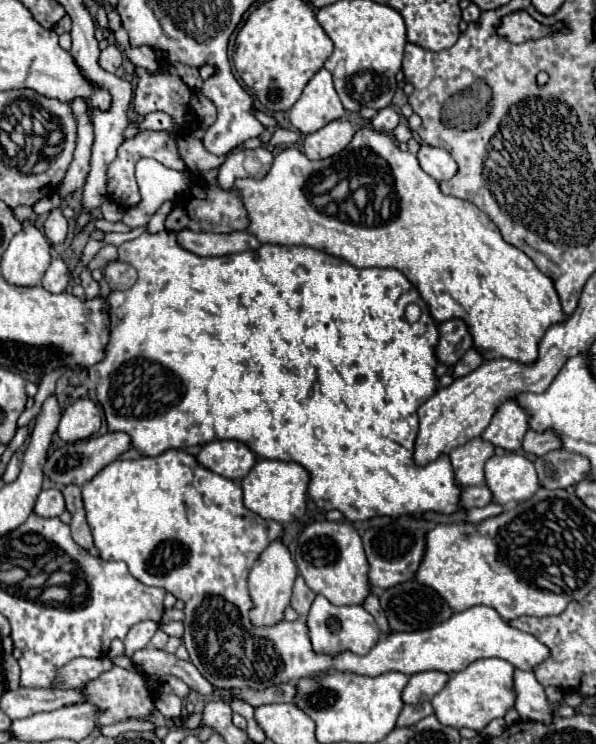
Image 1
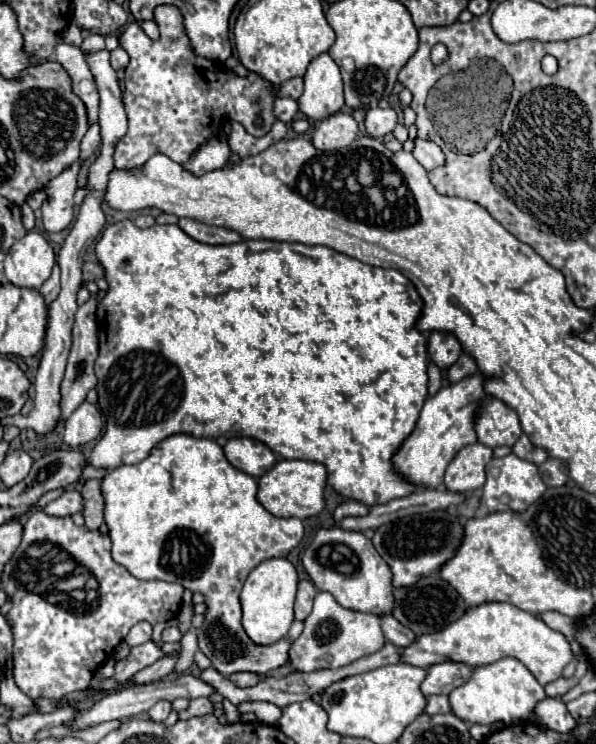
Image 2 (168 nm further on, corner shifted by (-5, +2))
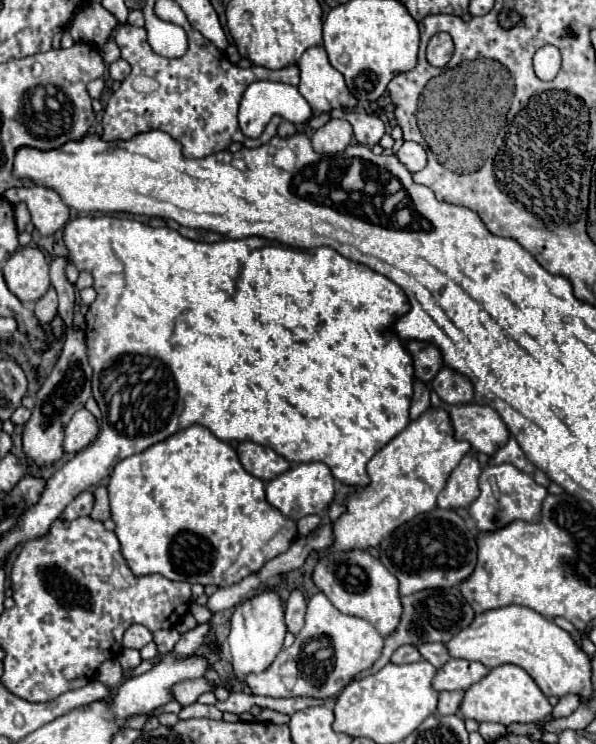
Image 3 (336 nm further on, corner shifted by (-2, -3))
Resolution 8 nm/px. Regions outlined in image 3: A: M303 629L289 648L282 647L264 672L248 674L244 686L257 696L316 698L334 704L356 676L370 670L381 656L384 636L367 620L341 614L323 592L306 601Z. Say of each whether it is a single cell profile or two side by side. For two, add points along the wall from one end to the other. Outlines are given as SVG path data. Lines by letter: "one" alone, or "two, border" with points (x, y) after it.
A: one

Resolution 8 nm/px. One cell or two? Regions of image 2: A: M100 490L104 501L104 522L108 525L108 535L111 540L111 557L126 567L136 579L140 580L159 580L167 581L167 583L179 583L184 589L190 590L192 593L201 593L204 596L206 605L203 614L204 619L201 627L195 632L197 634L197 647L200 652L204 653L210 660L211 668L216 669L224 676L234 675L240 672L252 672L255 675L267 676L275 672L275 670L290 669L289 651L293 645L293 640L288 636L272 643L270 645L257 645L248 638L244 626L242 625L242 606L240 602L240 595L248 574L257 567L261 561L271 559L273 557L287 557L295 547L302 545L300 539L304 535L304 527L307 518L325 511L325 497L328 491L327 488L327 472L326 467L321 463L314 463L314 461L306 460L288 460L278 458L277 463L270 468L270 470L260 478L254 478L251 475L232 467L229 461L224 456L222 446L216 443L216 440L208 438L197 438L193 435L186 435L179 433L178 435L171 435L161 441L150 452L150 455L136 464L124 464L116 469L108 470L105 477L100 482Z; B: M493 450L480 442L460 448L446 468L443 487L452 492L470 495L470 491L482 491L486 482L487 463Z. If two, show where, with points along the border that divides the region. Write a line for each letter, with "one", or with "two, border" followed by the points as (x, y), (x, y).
A: two, border (257, 478), (255, 497), (267, 510), (276, 516), (293, 516), (305, 521)
B: one

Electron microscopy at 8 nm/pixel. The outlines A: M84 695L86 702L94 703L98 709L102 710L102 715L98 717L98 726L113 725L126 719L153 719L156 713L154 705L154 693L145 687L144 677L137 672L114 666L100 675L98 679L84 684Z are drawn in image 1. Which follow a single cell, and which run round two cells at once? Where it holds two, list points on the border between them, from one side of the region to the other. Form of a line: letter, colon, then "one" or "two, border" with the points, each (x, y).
A: one

